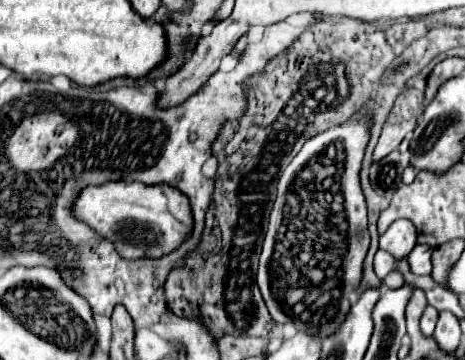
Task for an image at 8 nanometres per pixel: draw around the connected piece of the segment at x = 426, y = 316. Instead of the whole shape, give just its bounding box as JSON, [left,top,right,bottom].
[421,305,439,335]

